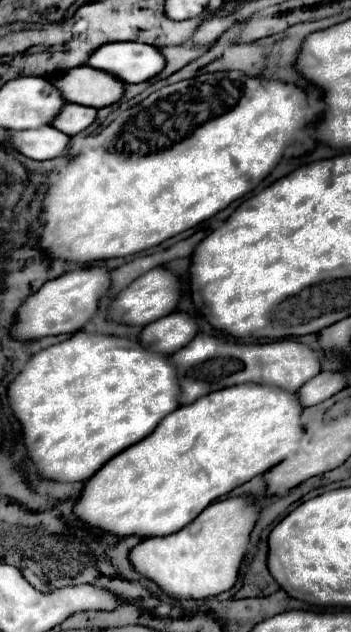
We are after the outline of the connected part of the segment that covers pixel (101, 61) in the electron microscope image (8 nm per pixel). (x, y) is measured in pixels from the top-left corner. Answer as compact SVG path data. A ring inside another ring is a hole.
M111 43L95 51L87 65L109 71L125 83L143 83L163 71L165 57L147 43Z

